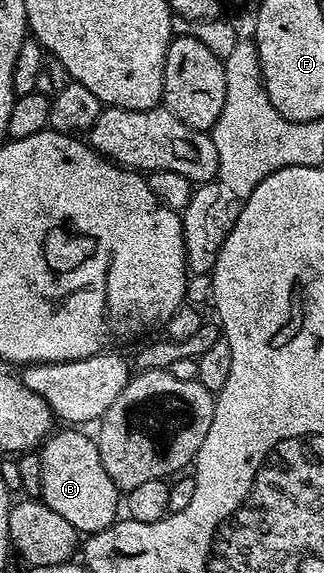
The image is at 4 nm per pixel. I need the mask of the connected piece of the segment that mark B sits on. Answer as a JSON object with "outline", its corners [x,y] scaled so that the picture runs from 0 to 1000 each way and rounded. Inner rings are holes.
{"outline":[[[247,749],[176,750],[136,768],[117,792],[127,805],[127,860],[130,876],[167,895],[182,895],[201,909],[228,916],[238,930],[281,930],[327,923],[355,913],[377,892],[377,859],[352,846],[340,825],[327,825],[327,812],[315,812],[309,777],[293,764],[256,759]]]}

